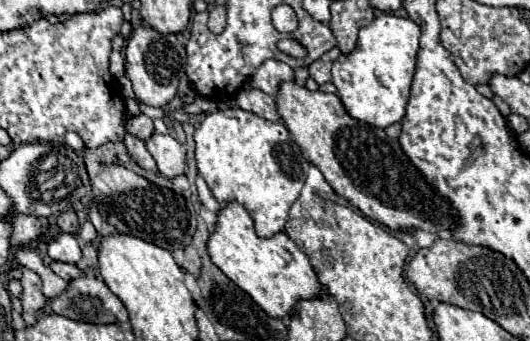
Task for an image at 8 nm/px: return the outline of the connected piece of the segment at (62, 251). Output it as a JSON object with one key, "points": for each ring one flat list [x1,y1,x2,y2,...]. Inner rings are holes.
{"points":[[61,233,49,243,49,257,63,263,77,263,81,259,81,247,75,235]]}

